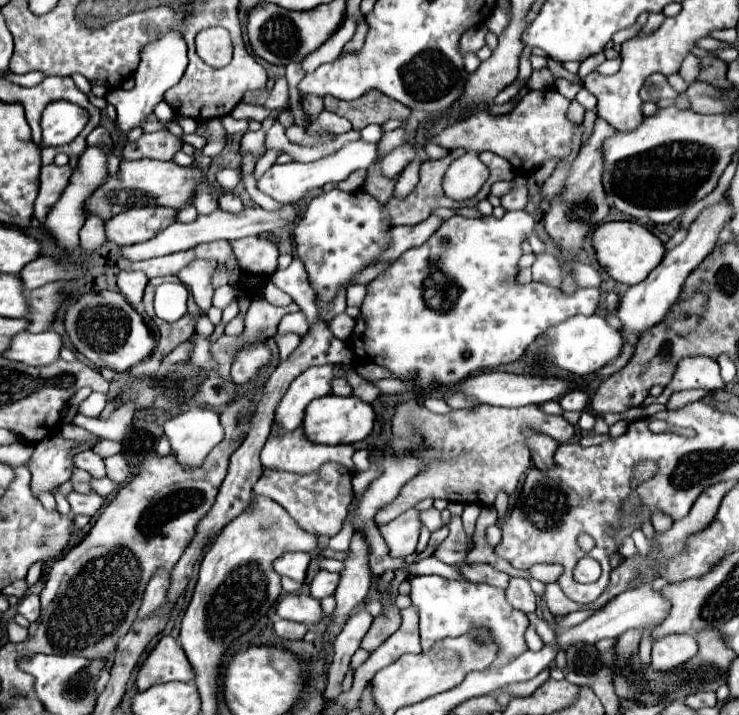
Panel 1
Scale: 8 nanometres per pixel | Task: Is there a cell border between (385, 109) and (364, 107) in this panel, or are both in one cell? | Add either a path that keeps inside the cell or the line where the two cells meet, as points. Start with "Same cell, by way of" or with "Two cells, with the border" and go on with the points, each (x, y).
Same cell, by way of (375, 111)

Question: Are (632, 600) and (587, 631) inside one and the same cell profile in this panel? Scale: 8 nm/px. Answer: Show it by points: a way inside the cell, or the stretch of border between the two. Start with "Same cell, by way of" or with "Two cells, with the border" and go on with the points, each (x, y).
Same cell, by way of (609, 617)

